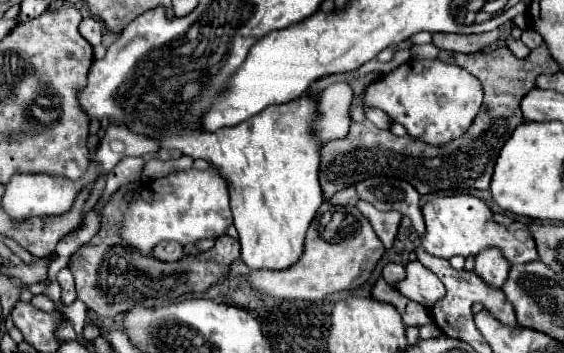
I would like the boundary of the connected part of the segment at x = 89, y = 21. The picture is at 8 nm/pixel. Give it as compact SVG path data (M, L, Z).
M87 17L87 19L83 19L81 25L79 25L79 33L81 33L93 47L101 43L101 35L103 35L103 31L101 31L101 23L99 23L95 17Z

